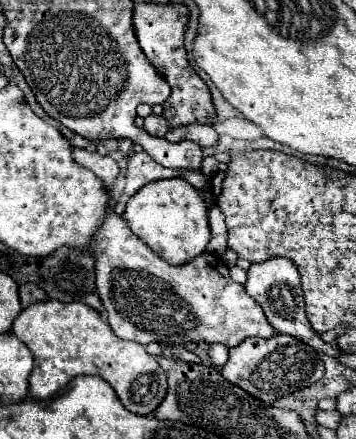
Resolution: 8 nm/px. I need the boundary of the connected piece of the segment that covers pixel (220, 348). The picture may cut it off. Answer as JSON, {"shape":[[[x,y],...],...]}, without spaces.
{"shape":[[[213,344],[213,346],[207,348],[207,354],[209,354],[213,366],[215,366],[215,368],[221,368],[221,366],[227,362],[229,350],[227,350],[223,344]]]}

